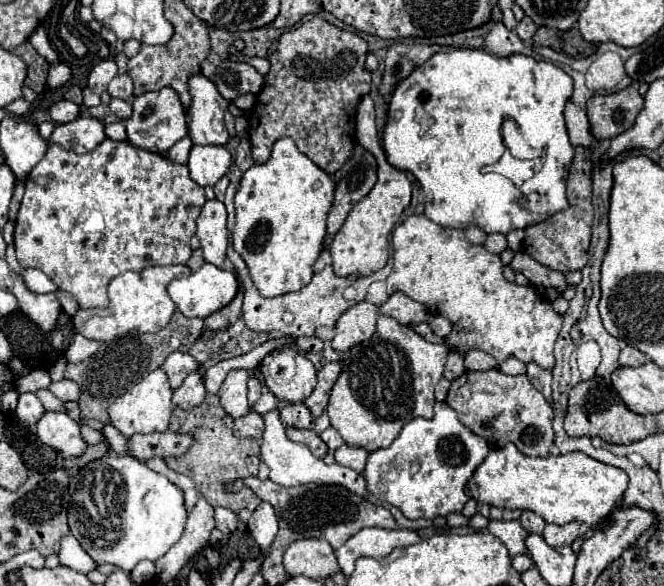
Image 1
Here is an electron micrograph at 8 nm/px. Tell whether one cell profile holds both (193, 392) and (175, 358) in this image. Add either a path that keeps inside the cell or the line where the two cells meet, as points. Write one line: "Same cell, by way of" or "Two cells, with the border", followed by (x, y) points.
Two cells, with the border (173, 391), (177, 390), (184, 383), (184, 380), (187, 378), (187, 375), (192, 374), (192, 372), (197, 372), (201, 370)

